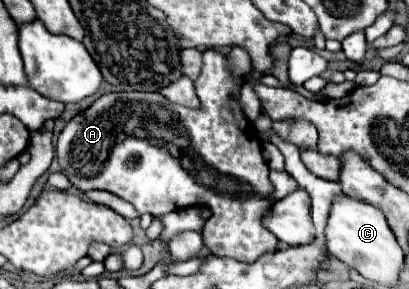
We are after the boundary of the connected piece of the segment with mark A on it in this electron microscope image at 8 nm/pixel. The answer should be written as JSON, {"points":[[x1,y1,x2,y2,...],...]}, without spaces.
{"points":[[211,48,203,50,203,68,199,78,194,81,194,84,199,100,201,100,201,106,195,108,195,110,189,110,185,106,173,104,163,94,157,94,157,92,107,92,107,94,101,94,87,110,83,110,81,114,73,116,65,124,65,128,61,130,59,140,57,140,57,146,55,146,57,160,59,160,59,164,61,164,63,172,65,172,65,176,69,178,69,182,75,188,79,188,81,192,89,192,89,190,107,190,107,192,113,192,113,194,121,196,123,200,131,202,139,214,151,212,153,216,163,216,163,214,169,214,169,212,173,212,177,208,209,206,212,216,206,221,202,231,205,248,211,254,217,254,221,258,233,258,233,260,239,260,239,262,253,264,263,254,277,252,277,244,279,244,277,236,263,226,263,218,271,212,271,206,273,206,273,200,271,200,271,196,273,196,273,184,269,180,269,166,267,166,267,162,263,160,263,154,261,154,259,134,257,134,257,130,253,128,253,124,249,122,249,118,245,116,245,112,241,108,241,102,239,102,239,94,241,94,239,90,241,90,241,86,239,86,237,78,233,76,231,68,229,68,229,56,225,56,225,54,217,52,217,50,211,50]]}

